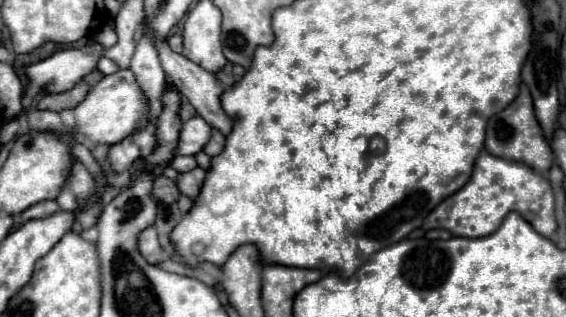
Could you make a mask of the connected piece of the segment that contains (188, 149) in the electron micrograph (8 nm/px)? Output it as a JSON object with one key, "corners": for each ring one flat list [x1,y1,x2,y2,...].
{"corners":[[195,116,187,120,181,128,177,152,181,156,195,156,209,142,209,136,211,136,211,126,201,116]]}

